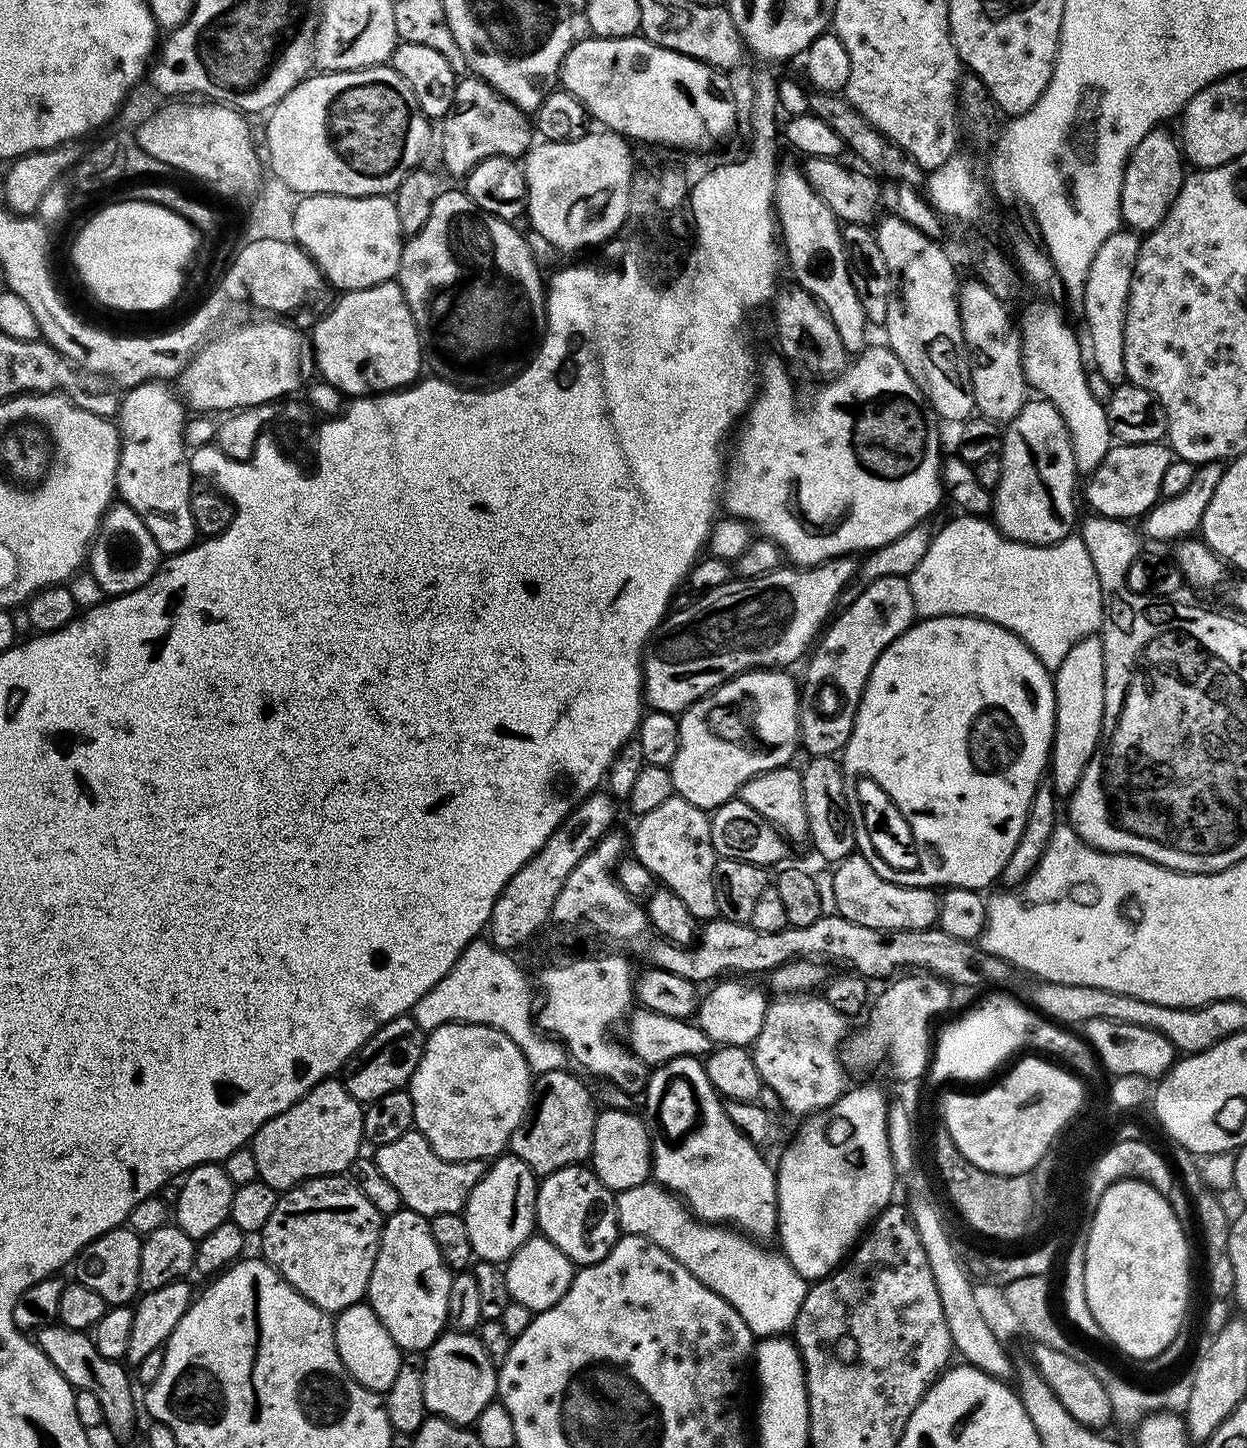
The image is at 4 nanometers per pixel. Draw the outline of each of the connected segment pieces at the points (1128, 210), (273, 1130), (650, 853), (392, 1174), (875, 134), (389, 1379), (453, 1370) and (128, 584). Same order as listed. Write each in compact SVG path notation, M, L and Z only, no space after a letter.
M1157 126L1148 131L1146 138L1134 146L1122 174L1120 219L1137 234L1152 232L1164 221L1174 198L1178 198L1178 190L1184 185L1186 159L1181 141L1166 129Z
M329 1078L318 1082L305 1094L290 1110L270 1118L252 1135L250 1147L254 1154L254 1162L258 1162L258 1177L265 1180L271 1188L287 1190L304 1183L305 1180L314 1180L318 1176L335 1176L344 1174L351 1169L356 1157L361 1155L360 1144L365 1143L362 1122L364 1108L346 1090L343 1079Z
M672 795L662 802L662 806L657 806L655 810L650 810L646 815L639 817L635 821L636 833L630 836L630 848L634 851L634 858L650 870L650 874L663 887L668 888L686 904L690 914L696 917L697 921L707 922L717 915L716 903L714 902L714 866L717 862L716 851L712 848L712 821L709 813L703 808L694 806L686 802L682 797Z
M415 1130L402 1134L394 1142L376 1148L374 1159L382 1178L398 1190L401 1205L411 1212L417 1212L429 1218L451 1212L463 1213L468 1205L474 1186L484 1176L486 1164L483 1160L444 1160L430 1146L430 1142L421 1132Z
M813 91L808 98L808 107L811 115L822 118L826 122L826 126L830 126L830 130L834 130L834 134L838 134L838 138L842 138L845 149L849 153L852 151L865 164L861 165L869 173L875 174L877 177L885 176L883 178L885 181L905 184L911 188L920 188L925 183L926 170L922 166L918 166L918 162L914 162L912 153L895 144L893 140L887 140L843 95L834 92Z
M361 1302L342 1310L335 1317L336 1349L342 1358L342 1366L357 1382L372 1392L385 1393L390 1390L394 1377L398 1374L398 1366L402 1359L402 1350L390 1338L386 1326L374 1314L374 1310L367 1302Z
M445 1330L423 1353L422 1394L429 1413L455 1424L475 1425L478 1414L497 1399L497 1365L486 1354L479 1335L472 1332Z
M116 502L100 517L100 527L96 536L88 546L86 557L87 571L98 578L98 586L109 597L121 596L142 587L155 572L160 571L162 553L158 542L154 542L154 534L146 530L146 522L130 505Z

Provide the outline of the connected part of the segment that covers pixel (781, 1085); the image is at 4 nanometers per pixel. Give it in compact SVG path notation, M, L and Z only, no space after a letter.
M800 994L780 996L771 1001L762 1031L758 1034L750 1051L761 1083L778 1094L784 1110L788 1109L794 1114L808 1116L818 1111L824 1111L844 1094L847 1087L844 1078L846 1070L838 1059L840 1045L844 1038L843 1022L845 1023L843 1013L830 1006L823 996Z

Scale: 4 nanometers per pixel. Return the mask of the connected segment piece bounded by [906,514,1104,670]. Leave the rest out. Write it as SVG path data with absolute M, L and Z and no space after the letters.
M967 514L957 517L933 535L930 550L926 550L922 562L906 577L917 617L977 616L994 622L1026 642L1042 666L1049 670L1062 666L1066 654L1070 654L1078 642L1101 631L1104 623L1102 586L1090 550L1086 550L1079 535L1067 536L1056 544L1023 544L1002 535L991 519Z

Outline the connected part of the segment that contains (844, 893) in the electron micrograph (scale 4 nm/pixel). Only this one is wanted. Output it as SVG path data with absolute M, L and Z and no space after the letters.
M859 854L848 856L845 860L839 861L835 865L836 873L832 876L832 896L830 892L830 900L836 903L835 911L842 918L846 918L850 922L858 922L858 926L870 926L874 930L882 930L883 932L905 932L906 930L922 930L923 928L931 928L937 923L940 914L940 902L937 893L930 888L907 888L901 884L890 882L886 878L882 878L882 874L878 874L878 870L874 870L874 866L870 866L870 862L866 862L866 858Z

